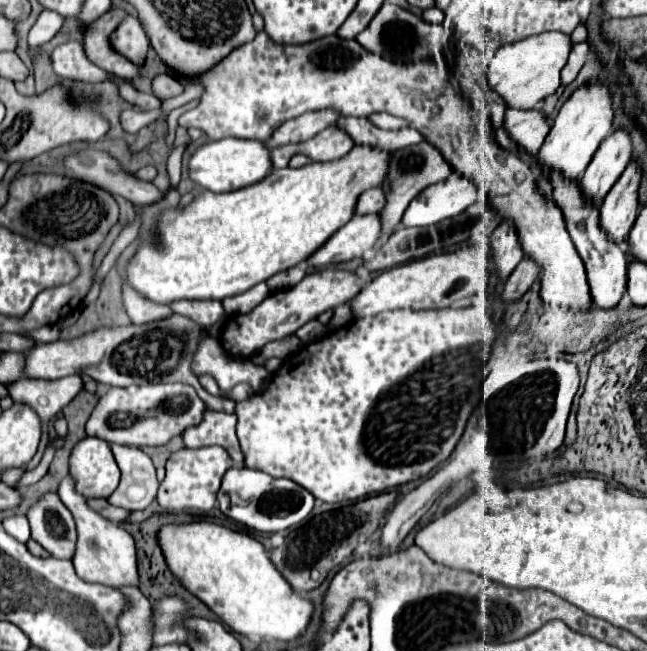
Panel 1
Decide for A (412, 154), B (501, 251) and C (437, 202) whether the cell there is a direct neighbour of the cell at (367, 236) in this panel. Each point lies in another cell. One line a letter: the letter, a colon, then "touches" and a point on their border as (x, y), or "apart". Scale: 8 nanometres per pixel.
A: touches (379, 227)
B: apart
C: apart

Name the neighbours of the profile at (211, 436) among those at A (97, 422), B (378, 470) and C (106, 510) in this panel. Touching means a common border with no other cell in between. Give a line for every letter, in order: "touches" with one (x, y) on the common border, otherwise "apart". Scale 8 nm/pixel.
A: touches (192, 424)
B: touches (238, 439)
C: apart

